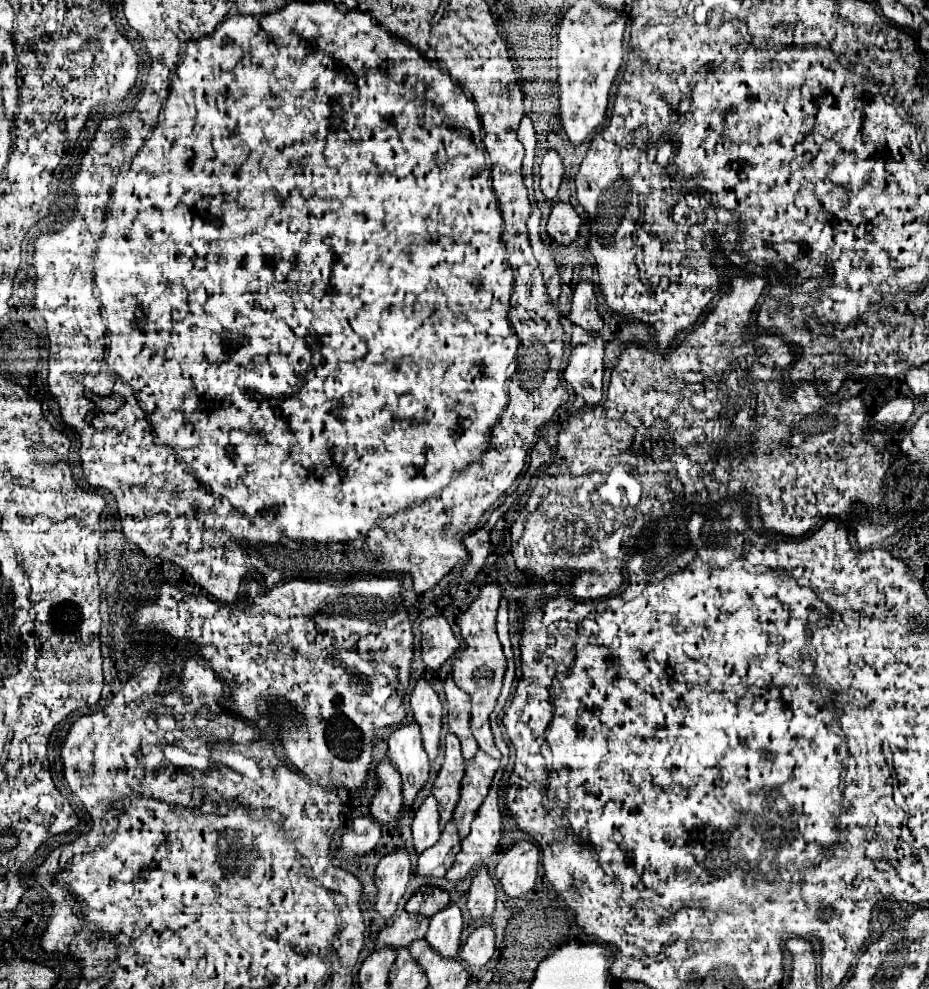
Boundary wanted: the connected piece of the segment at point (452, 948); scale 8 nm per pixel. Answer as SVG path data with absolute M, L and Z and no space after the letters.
M451 902L445 910L429 918L429 930L427 930L425 940L435 952L439 952L439 956L457 958L459 946L461 946L459 944L461 930L463 930L461 910Z

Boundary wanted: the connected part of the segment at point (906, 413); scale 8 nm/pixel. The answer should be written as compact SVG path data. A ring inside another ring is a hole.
M901 396L901 398L893 398L889 400L877 414L875 414L875 422L877 424L903 424L909 420L909 416L913 414L913 400Z

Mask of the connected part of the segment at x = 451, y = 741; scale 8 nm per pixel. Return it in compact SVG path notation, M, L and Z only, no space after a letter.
M447 734L445 738L445 762L433 782L431 794L435 796L439 804L439 830L445 828L445 824L453 818L453 810L459 802L459 790L461 790L461 778L465 772L465 760L461 756L459 740L453 734Z

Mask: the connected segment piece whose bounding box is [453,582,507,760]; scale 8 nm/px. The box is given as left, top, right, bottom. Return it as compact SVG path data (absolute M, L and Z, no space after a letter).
M491 582L491 584L481 588L479 598L475 602L471 602L467 612L461 614L457 624L461 628L461 636L463 636L467 646L461 650L461 654L455 656L455 662L453 662L453 682L463 692L467 692L471 696L471 704L473 704L473 708L471 708L471 732L473 732L479 748L495 760L501 758L501 752L497 750L497 746L493 742L493 734L489 728L489 714L493 712L495 702L499 698L503 674L505 674L505 666L507 666L507 658L503 654L501 642L499 642L497 632L495 632L495 618L497 618L497 610L499 610L499 600L501 600L499 584Z

